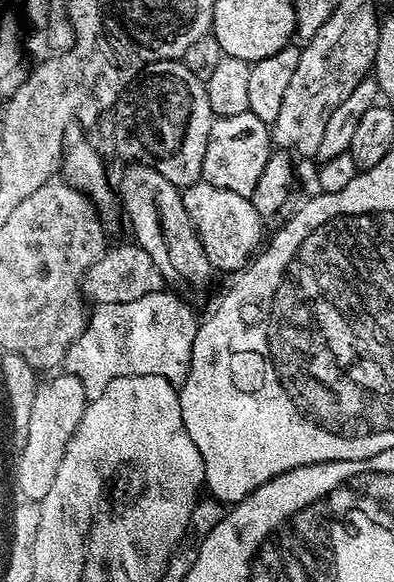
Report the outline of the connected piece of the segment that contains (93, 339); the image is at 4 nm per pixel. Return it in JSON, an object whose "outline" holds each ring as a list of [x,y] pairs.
{"outline":[[[164,290],[133,302],[101,304],[94,311],[61,356],[62,367],[80,380],[87,398],[101,394],[103,387],[118,376],[153,374],[176,386],[186,380],[200,321],[181,297]]]}

